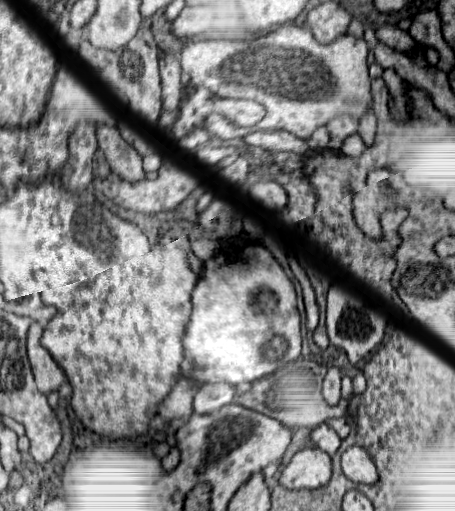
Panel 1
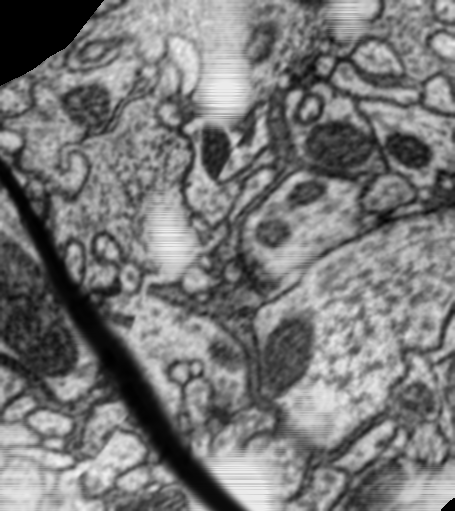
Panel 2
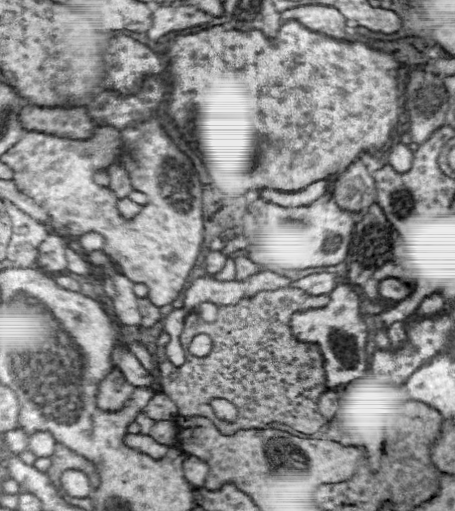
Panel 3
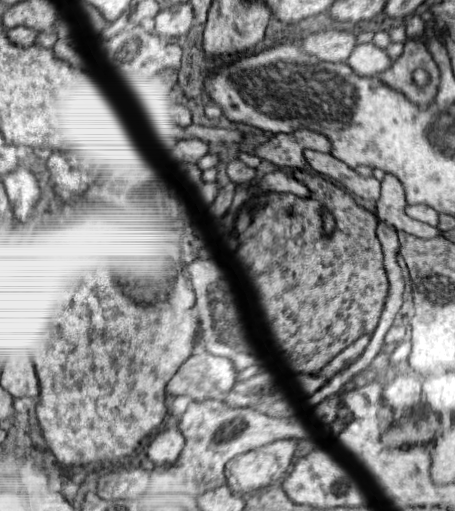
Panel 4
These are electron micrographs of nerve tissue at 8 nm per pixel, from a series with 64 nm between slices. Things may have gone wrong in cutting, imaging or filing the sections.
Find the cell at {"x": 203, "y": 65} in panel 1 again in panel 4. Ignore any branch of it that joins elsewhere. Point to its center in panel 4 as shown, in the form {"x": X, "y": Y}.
{"x": 286, "y": 91}

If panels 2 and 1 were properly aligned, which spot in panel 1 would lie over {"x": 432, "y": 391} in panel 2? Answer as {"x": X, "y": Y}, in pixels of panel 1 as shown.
{"x": 14, "y": 307}

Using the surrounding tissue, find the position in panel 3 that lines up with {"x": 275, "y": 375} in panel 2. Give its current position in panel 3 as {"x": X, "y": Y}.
{"x": 186, "y": 131}

